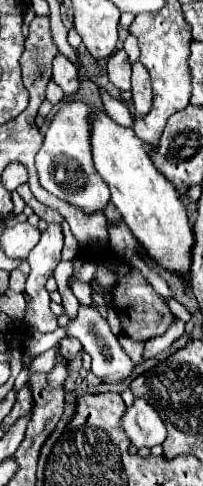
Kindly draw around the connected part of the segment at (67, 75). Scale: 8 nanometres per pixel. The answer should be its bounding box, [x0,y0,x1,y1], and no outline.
[53,53,79,95]

